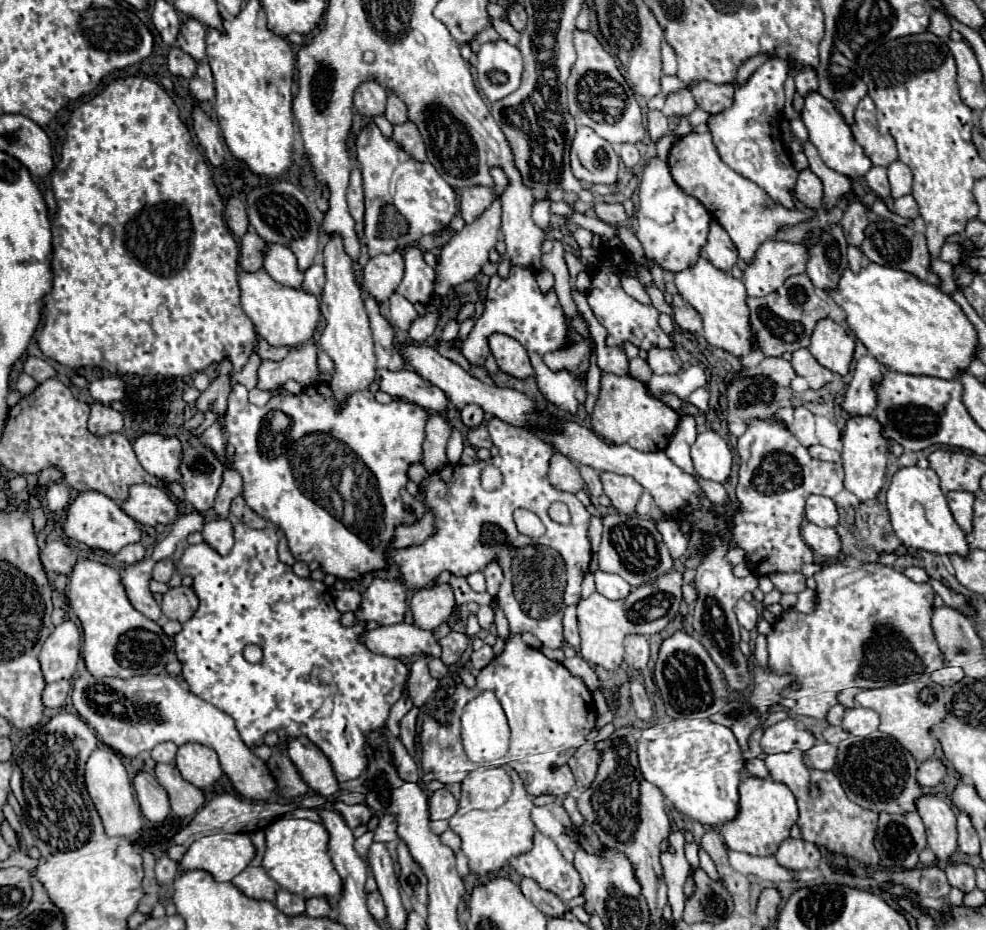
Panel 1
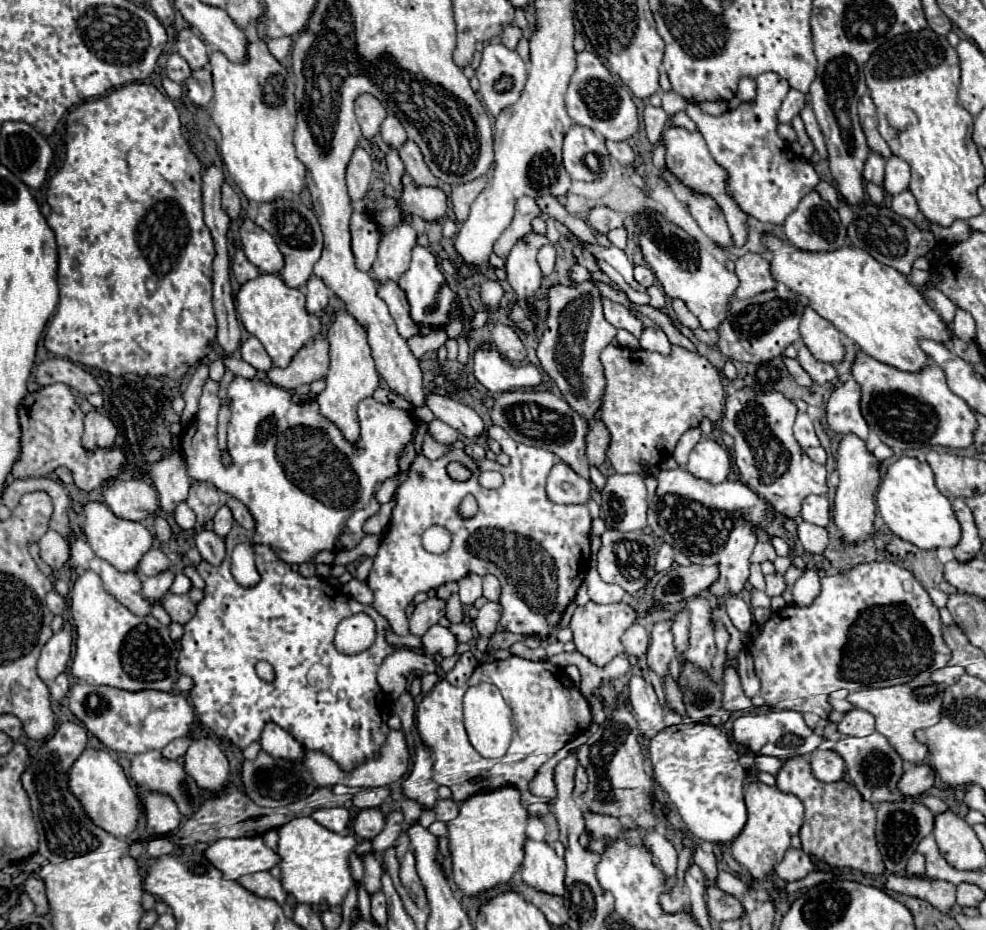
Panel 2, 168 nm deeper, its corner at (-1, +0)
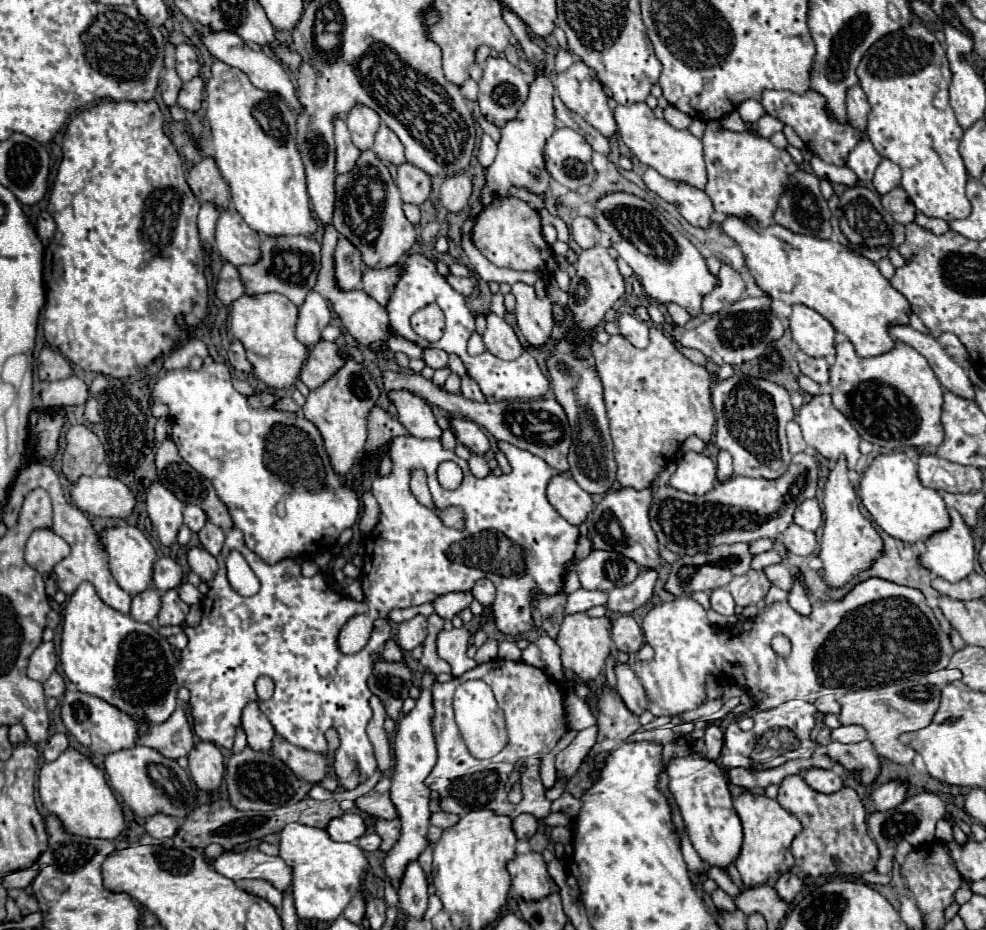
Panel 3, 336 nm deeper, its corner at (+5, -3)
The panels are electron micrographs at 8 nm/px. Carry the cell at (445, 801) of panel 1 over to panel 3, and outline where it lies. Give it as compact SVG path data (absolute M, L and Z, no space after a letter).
M438 811L438 813L432 813L430 823L432 823L432 825L436 825L436 827L446 829L446 827L456 825L456 823L458 823L458 819L460 819L458 815L452 815L452 813L446 813L446 811Z

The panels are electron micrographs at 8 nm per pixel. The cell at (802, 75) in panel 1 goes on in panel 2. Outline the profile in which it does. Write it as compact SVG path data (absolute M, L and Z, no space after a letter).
M790 90L786 100L782 102L782 108L778 112L778 122L790 122L796 114L800 114L800 110L804 108L806 104L806 94L798 92L798 90Z

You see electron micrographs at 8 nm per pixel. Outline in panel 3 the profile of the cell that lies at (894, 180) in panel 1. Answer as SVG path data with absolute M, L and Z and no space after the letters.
M882 159L876 173L874 173L874 187L880 195L886 195L888 191L892 191L894 187L900 185L902 179L902 171L896 163L892 163L890 159Z

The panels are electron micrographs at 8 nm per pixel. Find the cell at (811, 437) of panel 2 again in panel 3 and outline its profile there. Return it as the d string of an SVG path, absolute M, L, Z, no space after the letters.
M790 421L788 427L788 445L790 445L790 453L800 453L800 451L806 451L806 443L800 435L800 425L796 421Z

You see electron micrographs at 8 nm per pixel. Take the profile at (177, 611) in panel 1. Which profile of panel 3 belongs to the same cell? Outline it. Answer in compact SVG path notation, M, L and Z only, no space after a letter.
M176 589L166 591L162 595L162 609L158 615L158 623L160 625L182 625L188 613L188 605L180 601Z

